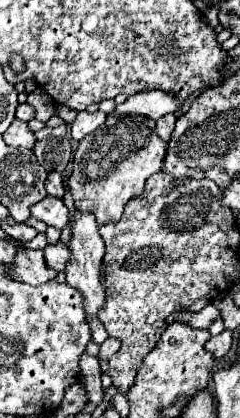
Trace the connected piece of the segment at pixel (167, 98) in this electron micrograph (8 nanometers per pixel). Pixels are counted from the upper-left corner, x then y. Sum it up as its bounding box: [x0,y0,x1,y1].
[111,91,179,119]

